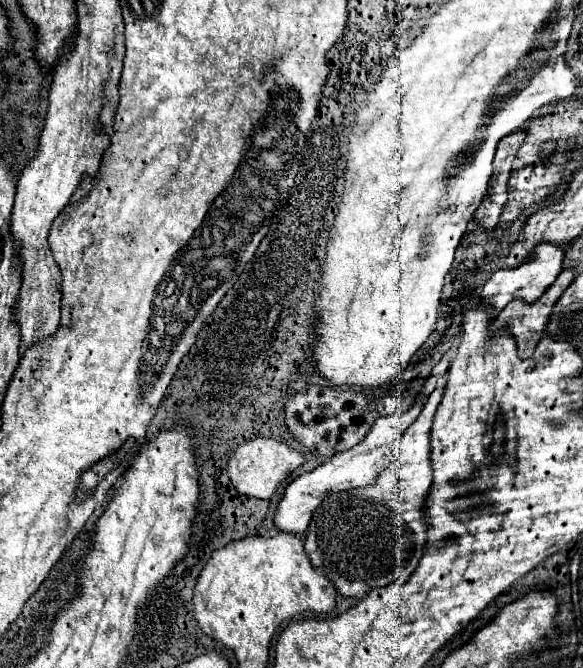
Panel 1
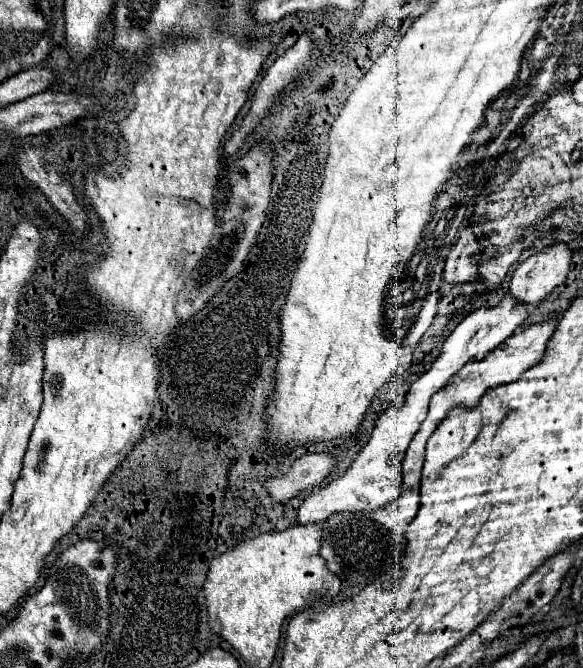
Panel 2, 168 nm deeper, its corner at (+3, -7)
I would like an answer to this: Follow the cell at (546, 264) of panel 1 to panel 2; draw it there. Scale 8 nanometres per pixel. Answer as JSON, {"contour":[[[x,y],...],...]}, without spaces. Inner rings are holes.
{"contour":[[[506,294],[500,306],[496,308],[478,308],[472,314],[468,314],[456,326],[456,330],[446,338],[442,346],[442,354],[432,362],[430,370],[412,384],[406,406],[400,410],[388,410],[378,416],[368,444],[356,456],[356,460],[346,470],[346,474],[342,474],[340,478],[334,478],[324,488],[314,490],[310,496],[304,498],[298,510],[298,522],[320,524],[336,512],[370,512],[370,510],[392,504],[400,496],[400,488],[402,488],[404,452],[408,450],[412,436],[420,430],[424,416],[428,416],[428,404],[432,394],[436,394],[440,388],[446,388],[448,382],[460,372],[464,364],[468,364],[470,360],[482,360],[492,348],[496,348],[508,336],[512,336],[516,328],[522,326],[526,316],[528,316],[528,306],[522,302],[516,302],[510,294]]]}

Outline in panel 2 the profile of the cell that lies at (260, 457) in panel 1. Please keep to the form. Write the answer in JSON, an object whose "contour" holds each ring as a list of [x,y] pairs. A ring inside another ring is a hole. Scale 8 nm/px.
{"contour":[[[304,454],[288,472],[266,480],[264,486],[276,502],[288,502],[306,488],[320,486],[322,480],[332,474],[336,462],[338,460],[332,454]]]}

